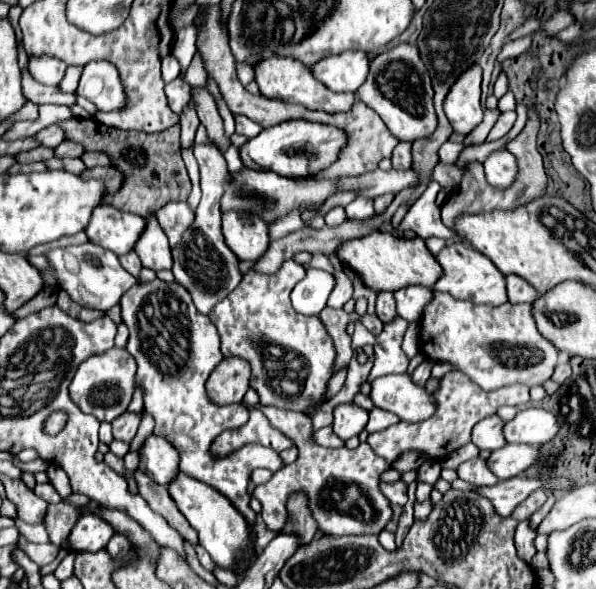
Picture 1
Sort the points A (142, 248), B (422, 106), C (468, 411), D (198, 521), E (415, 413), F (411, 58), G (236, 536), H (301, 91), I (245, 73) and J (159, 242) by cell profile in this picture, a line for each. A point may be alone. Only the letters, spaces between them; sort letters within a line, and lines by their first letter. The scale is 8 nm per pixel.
A J
B F
C
D G
E
H
I

